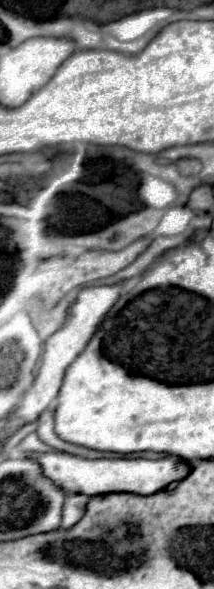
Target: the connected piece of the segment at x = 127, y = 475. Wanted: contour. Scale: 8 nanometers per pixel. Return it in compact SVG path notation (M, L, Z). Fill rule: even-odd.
M42 453L36 459L38 463L42 463L46 477L54 479L54 483L66 487L68 491L80 491L86 495L120 493L120 491L150 495L154 491L166 489L168 483L172 483L174 479L184 479L190 471L190 467L178 457L148 461L148 459L84 459L68 453Z

